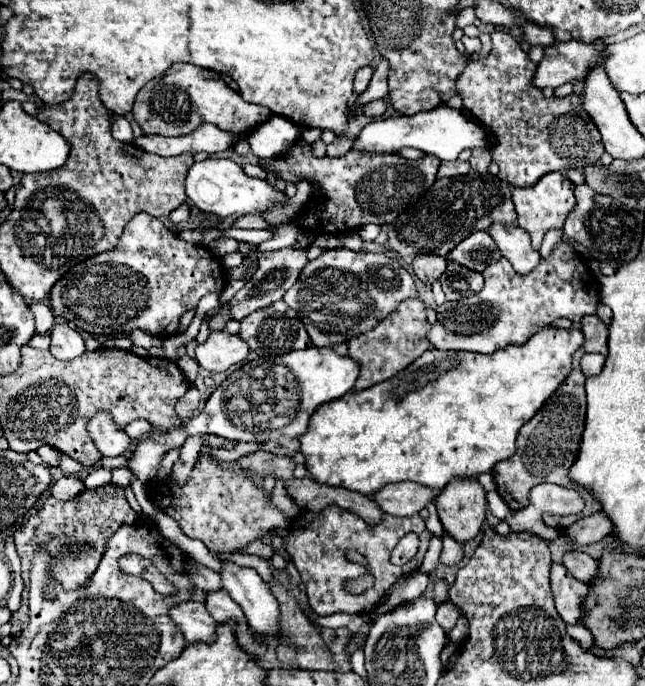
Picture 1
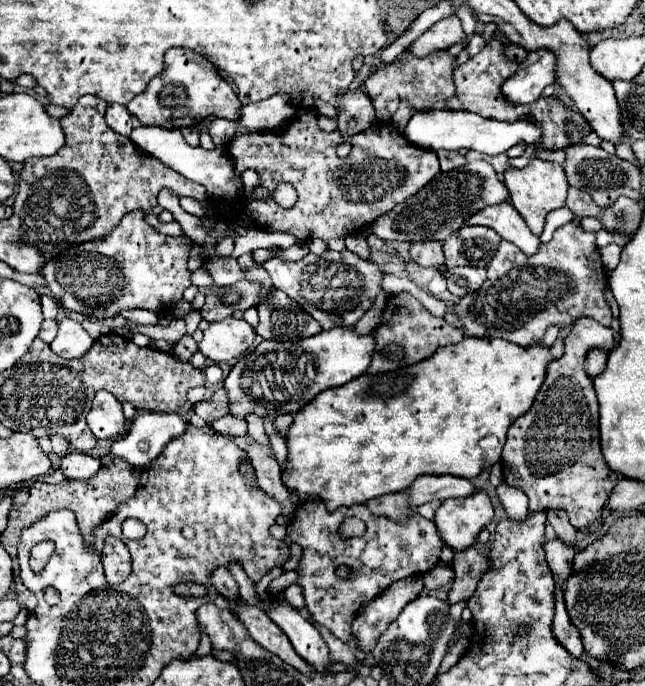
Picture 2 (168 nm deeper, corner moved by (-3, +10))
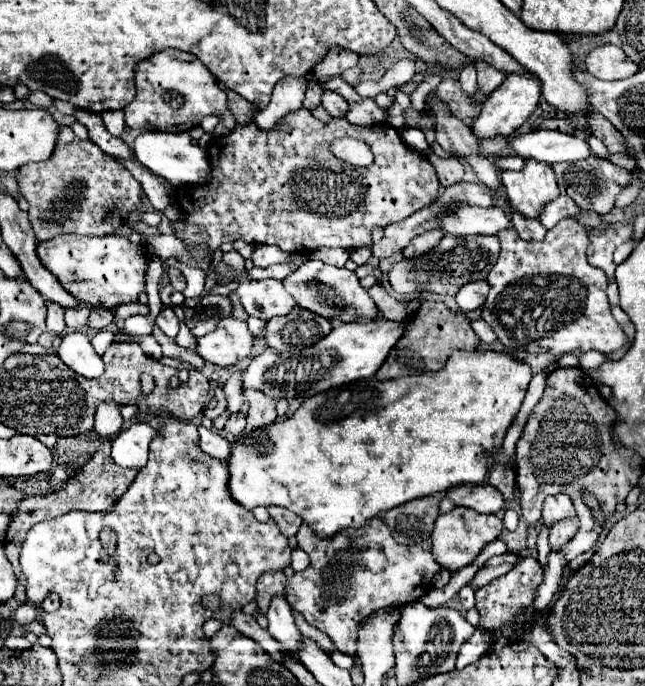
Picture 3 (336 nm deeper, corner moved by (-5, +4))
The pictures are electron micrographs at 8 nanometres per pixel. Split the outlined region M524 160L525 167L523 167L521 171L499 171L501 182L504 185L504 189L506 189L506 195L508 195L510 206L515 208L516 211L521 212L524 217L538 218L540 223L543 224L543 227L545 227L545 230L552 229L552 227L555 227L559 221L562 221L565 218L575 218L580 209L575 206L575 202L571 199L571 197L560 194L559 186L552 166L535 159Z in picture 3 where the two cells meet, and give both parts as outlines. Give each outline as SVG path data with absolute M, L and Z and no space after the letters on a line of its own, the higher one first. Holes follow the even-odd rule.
M524 159L525 167L521 171L499 171L501 182L506 189L512 208L528 218L539 218L540 208L551 202L560 194L557 179L550 164L535 159Z
M559 194L557 198L540 208L538 220L543 224L545 230L549 230L565 218L575 218L579 211L580 209L575 206L571 197Z

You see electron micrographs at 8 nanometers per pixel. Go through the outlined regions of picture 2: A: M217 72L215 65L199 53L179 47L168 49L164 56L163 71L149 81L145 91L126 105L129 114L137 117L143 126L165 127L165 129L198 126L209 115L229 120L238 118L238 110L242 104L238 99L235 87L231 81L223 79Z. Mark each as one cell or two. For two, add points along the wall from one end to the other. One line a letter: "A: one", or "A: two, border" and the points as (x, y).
A: one

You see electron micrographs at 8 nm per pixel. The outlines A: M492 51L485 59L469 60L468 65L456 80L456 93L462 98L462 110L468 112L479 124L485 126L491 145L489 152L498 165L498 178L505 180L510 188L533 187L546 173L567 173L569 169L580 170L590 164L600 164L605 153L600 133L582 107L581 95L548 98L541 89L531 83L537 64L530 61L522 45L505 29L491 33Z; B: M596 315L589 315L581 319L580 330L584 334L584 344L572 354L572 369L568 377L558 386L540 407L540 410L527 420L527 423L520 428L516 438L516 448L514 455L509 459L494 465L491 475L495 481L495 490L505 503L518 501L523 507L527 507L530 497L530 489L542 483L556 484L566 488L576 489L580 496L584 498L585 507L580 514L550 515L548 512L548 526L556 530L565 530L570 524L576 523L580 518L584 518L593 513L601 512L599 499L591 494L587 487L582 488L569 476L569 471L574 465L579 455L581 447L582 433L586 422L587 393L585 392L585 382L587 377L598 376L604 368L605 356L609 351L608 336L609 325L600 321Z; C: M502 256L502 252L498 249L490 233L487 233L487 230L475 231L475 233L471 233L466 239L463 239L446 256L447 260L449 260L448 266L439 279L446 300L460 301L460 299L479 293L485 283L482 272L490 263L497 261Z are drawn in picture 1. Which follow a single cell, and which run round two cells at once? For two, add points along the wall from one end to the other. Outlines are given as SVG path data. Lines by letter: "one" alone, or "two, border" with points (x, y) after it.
A: one
B: two, border (604, 356), (599, 352), (593, 351), (587, 352), (581, 358), (580, 368), (586, 377)
C: two, border (449, 262), (456, 262), (481, 273)

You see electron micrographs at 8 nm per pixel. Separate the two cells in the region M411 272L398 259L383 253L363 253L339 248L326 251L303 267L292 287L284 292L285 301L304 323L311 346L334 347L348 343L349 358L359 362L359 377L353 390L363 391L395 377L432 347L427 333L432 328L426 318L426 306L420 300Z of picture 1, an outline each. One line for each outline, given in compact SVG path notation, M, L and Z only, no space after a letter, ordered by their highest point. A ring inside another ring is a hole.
M339 248L326 251L313 261L309 261L300 271L292 287L284 292L282 301L300 316L310 337L311 346L333 348L334 345L342 344L356 335L370 331L378 322L387 318L388 314L393 314L404 299L419 298L414 282L411 272L406 271L398 259L383 253L363 253Z
M420 297L404 299L393 314L388 314L387 318L377 323L377 326L347 341L349 358L358 361L361 367L353 390L363 391L395 377L425 351L429 351L432 346L428 342L427 333L432 324L428 323L426 318L426 308Z

